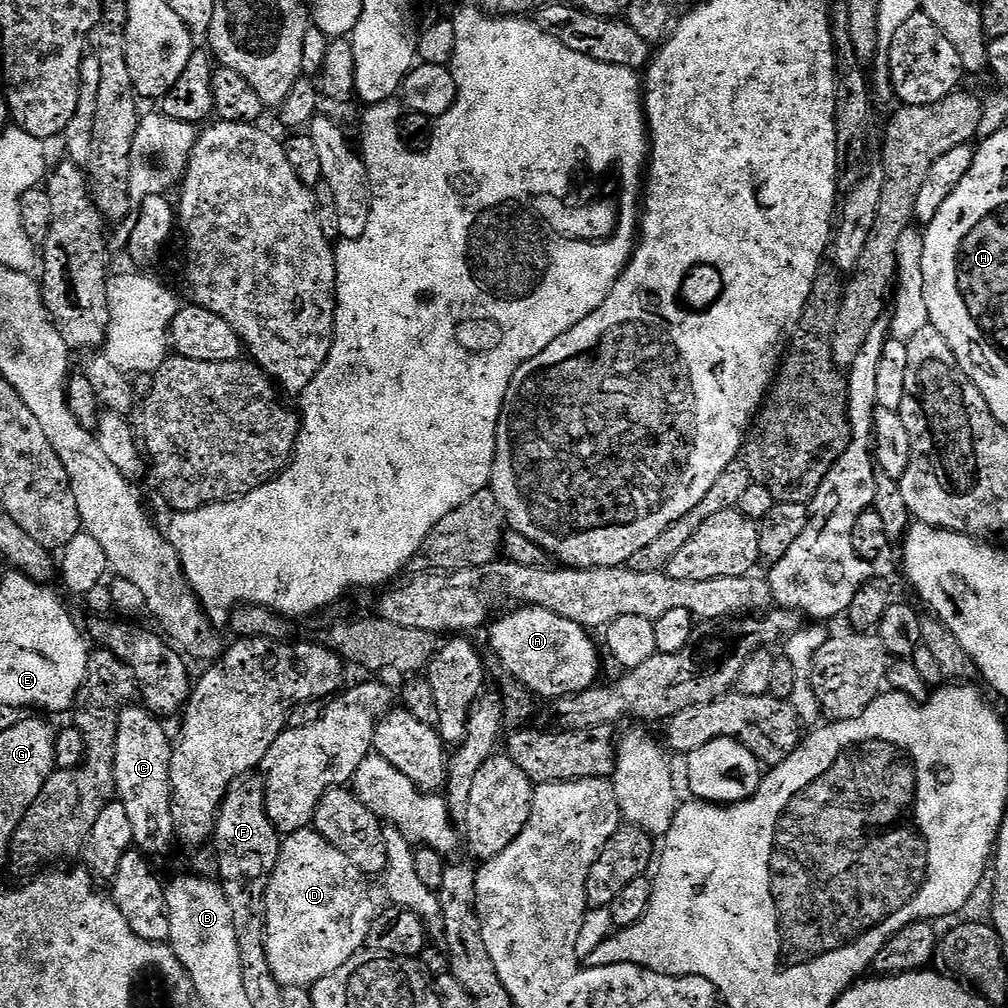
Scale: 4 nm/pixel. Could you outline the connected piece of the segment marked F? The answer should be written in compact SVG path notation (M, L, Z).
M255 775L239 776L220 803L220 811L216 813L216 831L214 833L214 855L218 865L218 880L224 889L226 898L230 902L234 913L234 934L241 946L248 944L263 945L264 942L264 914L262 905L268 883L272 877L274 866L278 862L278 854L282 843L281 833L270 822L264 805L264 782Z

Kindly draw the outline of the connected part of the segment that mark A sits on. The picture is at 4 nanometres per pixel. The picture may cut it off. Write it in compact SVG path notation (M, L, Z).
M516 606L501 620L493 619L487 632L492 652L500 659L501 666L529 693L537 692L551 702L560 696L573 696L597 687L600 656L595 642L588 637L591 636L589 629L578 622L570 622L545 608Z

